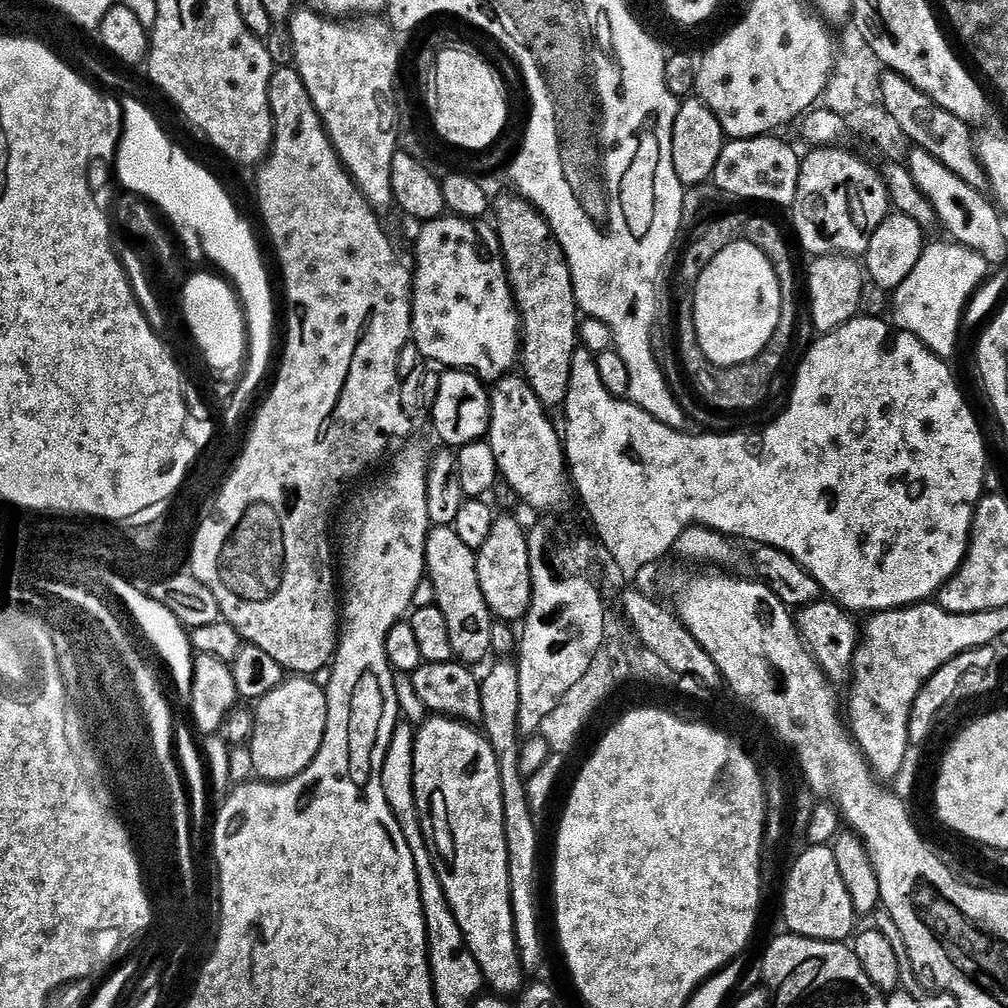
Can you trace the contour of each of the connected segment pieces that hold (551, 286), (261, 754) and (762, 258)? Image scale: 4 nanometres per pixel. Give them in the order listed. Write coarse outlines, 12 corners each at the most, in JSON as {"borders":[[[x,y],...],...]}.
{"borders":[[[495,197],[520,313],[522,375],[559,409],[578,347],[576,291],[552,227]],[[293,675],[255,705],[250,749],[261,781],[314,762],[328,700]],[[747,239],[703,265],[690,301],[717,369],[747,366],[778,330],[774,266]]]}

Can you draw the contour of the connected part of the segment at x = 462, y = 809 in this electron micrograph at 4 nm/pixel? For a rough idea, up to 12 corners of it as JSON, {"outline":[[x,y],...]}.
{"outline":[[415,729],[414,798],[485,985],[525,987],[498,758]]}

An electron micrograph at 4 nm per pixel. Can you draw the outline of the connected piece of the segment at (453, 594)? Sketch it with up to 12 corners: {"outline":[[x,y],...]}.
{"outline":[[433,527],[426,579],[448,623],[453,657],[492,652],[493,614],[476,552],[455,527]]}

